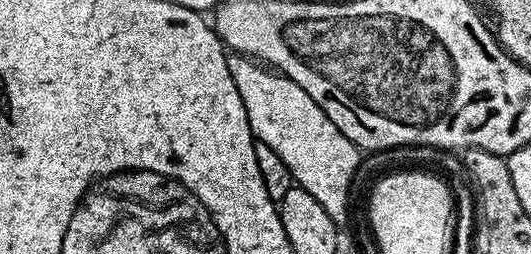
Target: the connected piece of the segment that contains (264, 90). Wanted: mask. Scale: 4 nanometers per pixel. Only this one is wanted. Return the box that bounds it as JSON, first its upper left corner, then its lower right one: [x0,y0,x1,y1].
[227,53,359,225]

